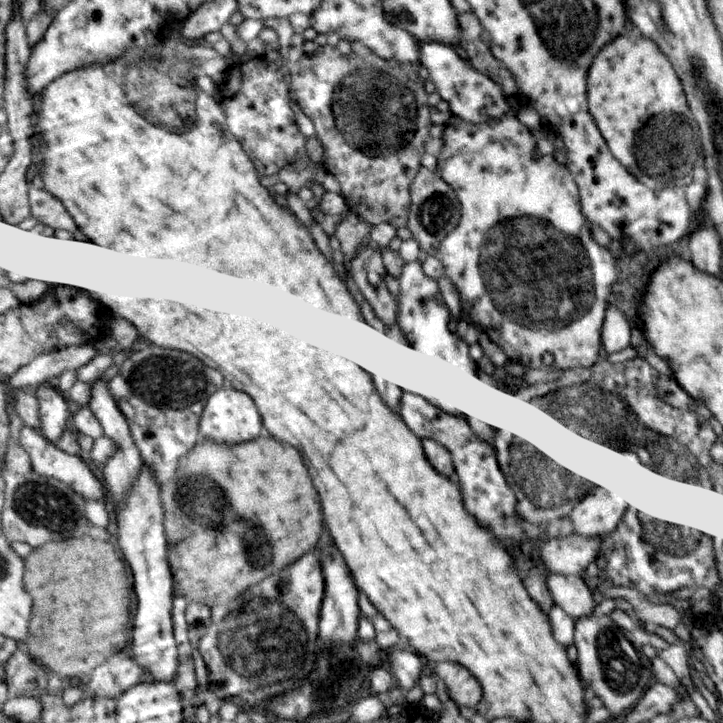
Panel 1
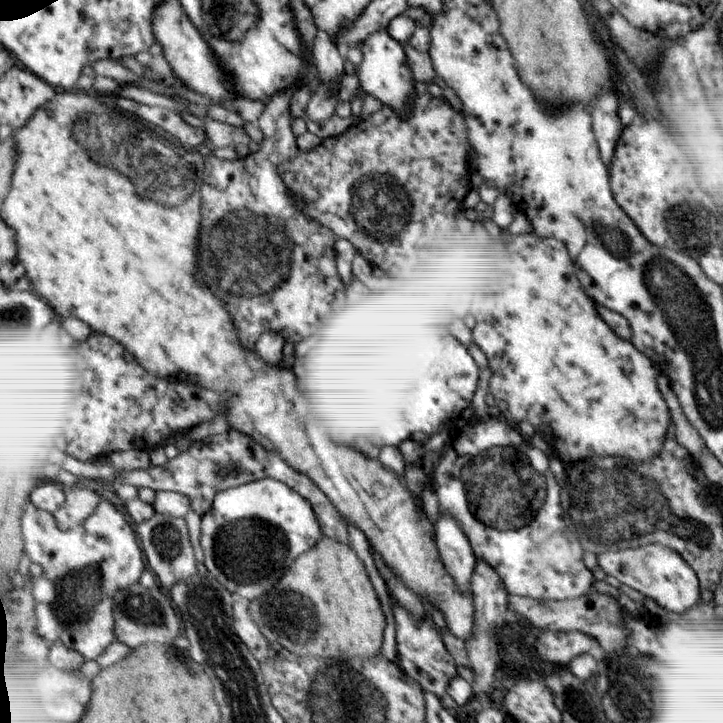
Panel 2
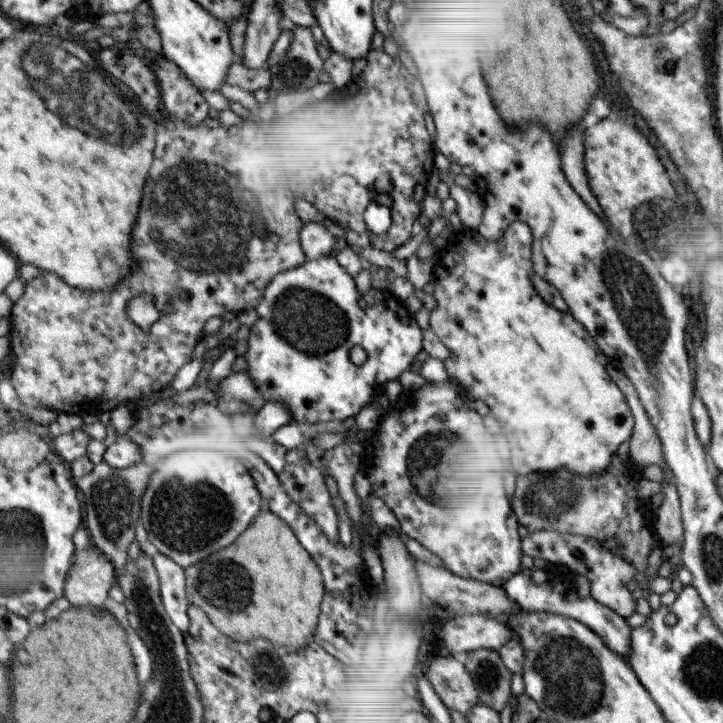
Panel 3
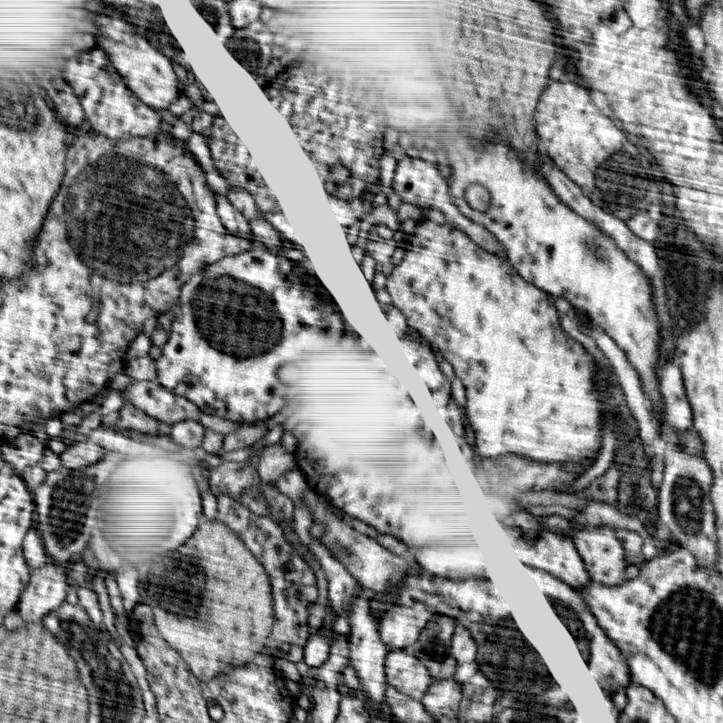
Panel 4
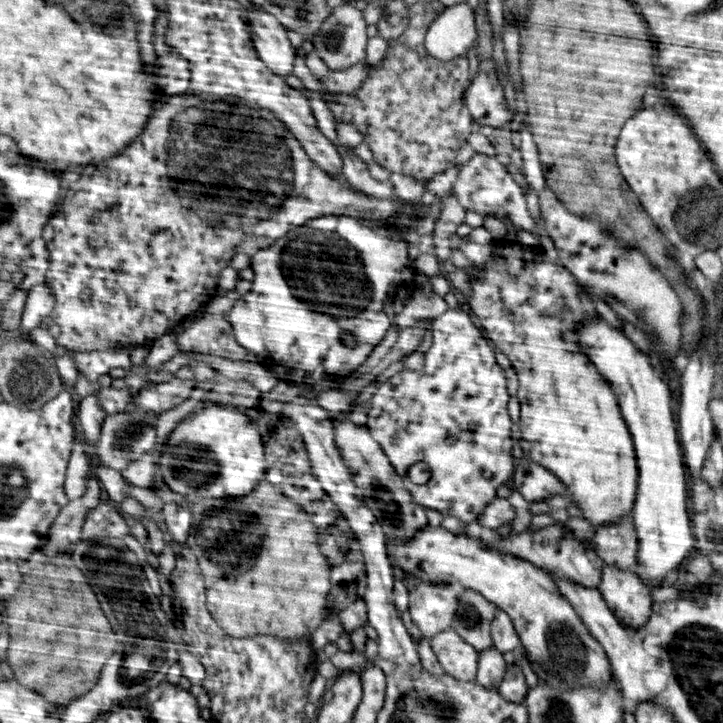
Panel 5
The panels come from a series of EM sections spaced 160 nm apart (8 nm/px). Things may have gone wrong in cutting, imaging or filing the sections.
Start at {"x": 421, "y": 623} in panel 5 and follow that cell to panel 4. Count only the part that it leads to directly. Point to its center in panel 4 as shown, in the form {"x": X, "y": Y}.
{"x": 404, "y": 624}

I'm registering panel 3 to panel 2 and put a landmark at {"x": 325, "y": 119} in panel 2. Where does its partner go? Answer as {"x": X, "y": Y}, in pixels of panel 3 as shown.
{"x": 299, "y": 89}

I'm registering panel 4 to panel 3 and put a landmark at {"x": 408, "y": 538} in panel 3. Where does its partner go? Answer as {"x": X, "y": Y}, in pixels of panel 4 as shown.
{"x": 360, "y": 528}

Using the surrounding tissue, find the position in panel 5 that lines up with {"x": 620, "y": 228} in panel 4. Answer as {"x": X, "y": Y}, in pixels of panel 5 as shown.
{"x": 688, "y": 260}

